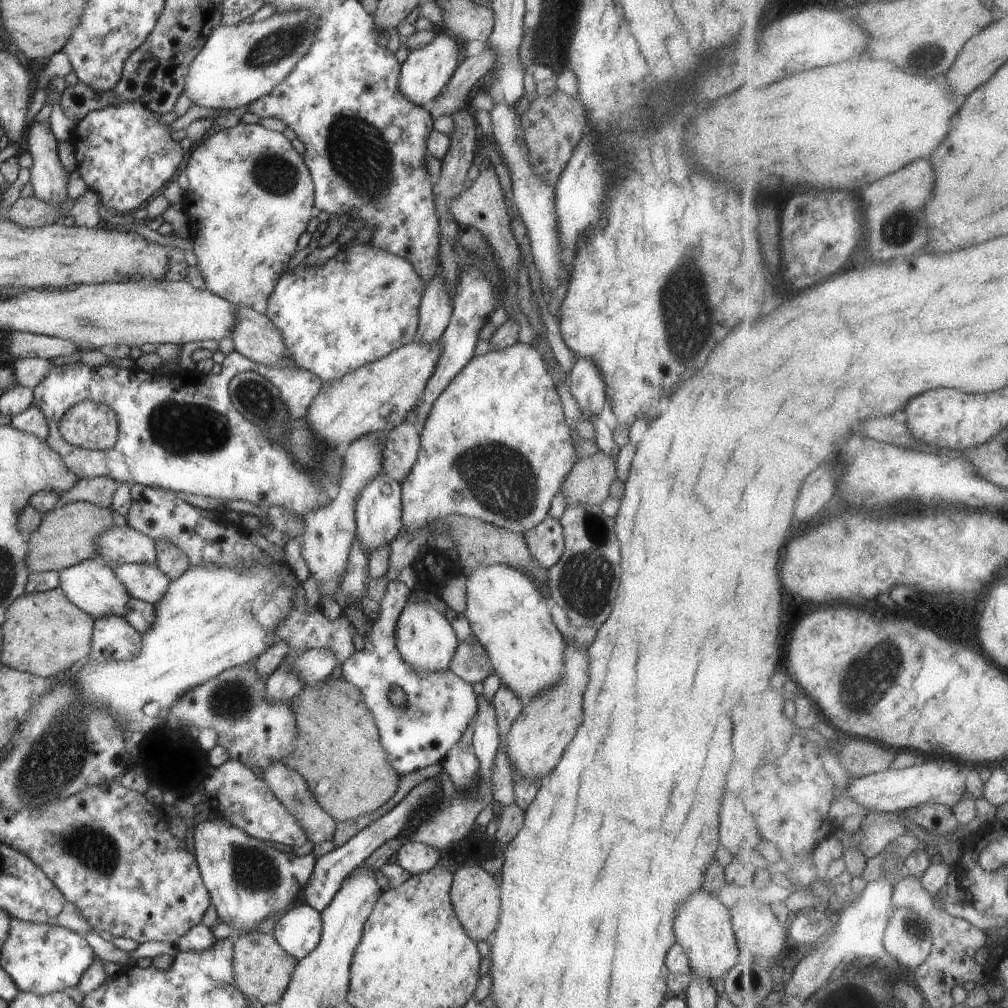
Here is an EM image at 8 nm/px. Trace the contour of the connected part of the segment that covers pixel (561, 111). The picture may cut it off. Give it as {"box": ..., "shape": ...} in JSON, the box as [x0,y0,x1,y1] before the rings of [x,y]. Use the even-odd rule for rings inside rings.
{"box":[519,88,589,185],"shape":[[[557,88],[549,96],[538,95],[535,100],[530,101],[528,110],[519,116],[519,121],[526,137],[529,150],[527,159],[533,172],[548,185],[555,185],[570,160],[573,148],[589,124],[587,110],[582,101]]]}

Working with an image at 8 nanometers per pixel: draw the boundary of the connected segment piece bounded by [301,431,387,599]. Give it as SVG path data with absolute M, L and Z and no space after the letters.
M369 432L349 444L343 454L343 465L339 476L339 492L334 500L317 511L304 515L305 533L302 536L301 554L307 563L310 578L320 587L321 598L334 598L341 578L347 569L352 541L355 537L355 508L361 490L383 470L383 448L386 433Z

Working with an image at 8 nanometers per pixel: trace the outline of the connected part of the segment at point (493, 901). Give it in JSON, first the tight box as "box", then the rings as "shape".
{"box":[449,865,501,942],"shape":[[[480,865],[462,866],[453,875],[449,890],[451,905],[466,934],[477,942],[489,941],[498,926],[501,913],[501,888],[499,881]]]}

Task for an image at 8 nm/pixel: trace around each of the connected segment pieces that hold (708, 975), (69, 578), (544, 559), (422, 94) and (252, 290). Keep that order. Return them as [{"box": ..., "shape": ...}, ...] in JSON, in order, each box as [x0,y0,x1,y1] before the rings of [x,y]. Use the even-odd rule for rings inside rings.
[{"box":[673,891,744,988],"shape":[[[696,891],[679,908],[673,926],[676,942],[688,957],[690,974],[695,973],[703,981],[712,981],[718,988],[725,974],[744,958],[735,939],[728,907],[727,900],[720,903],[712,894]]]},{"box":[59,557,132,618],"shape":[[[98,557],[77,562],[59,571],[60,588],[80,610],[87,612],[92,618],[103,616],[124,617],[129,600],[132,598],[127,588],[120,582],[112,567],[106,566]]]},{"box":[523,515,564,570],"shape":[[[549,515],[523,534],[531,555],[547,570],[560,560],[564,552],[564,529]]]},{"box":[399,33,459,107],"shape":[[[450,33],[435,34],[435,37],[424,46],[410,51],[406,60],[400,65],[399,89],[400,92],[421,107],[428,101],[440,97],[447,87],[448,81],[458,66],[459,43]]]},{"box":[182,123,320,314],"shape":[[[238,123],[236,126],[229,129],[220,129],[217,134],[210,136],[208,140],[204,140],[198,148],[192,152],[185,170],[188,177],[189,188],[185,191],[182,203],[184,210],[188,217],[188,224],[190,226],[191,237],[194,241],[193,253],[198,259],[197,267],[199,268],[205,282],[207,289],[214,294],[224,297],[224,300],[229,300],[234,305],[242,305],[248,308],[253,308],[260,314],[265,314],[267,311],[267,304],[269,296],[272,294],[277,280],[281,274],[285,272],[288,267],[288,262],[298,248],[298,238],[306,232],[308,222],[317,216],[320,210],[314,206],[314,185],[310,171],[304,164],[304,159],[301,154],[296,152],[292,147],[288,138],[282,132],[272,131],[264,128],[262,125]]]}]

